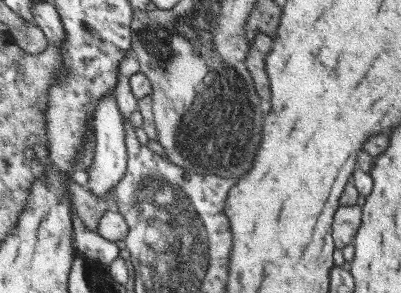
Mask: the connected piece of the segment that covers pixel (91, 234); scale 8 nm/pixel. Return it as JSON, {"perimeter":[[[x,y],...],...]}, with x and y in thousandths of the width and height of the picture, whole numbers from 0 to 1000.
{"perimeter":[[[187,713],[187,823],[195,860],[232,891],[252,891],[274,904],[302,874],[307,833],[289,829],[252,805],[242,788],[229,788],[207,761],[207,747]]]}

